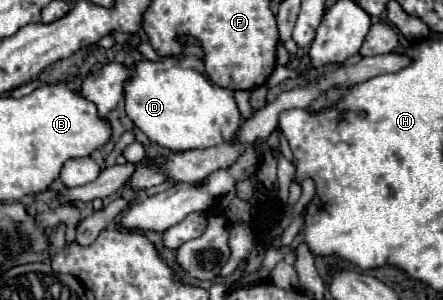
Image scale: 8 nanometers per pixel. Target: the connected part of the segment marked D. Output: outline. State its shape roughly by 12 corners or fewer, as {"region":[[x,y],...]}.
{"region":[[201,48],[137,62],[125,110],[173,152],[231,142],[241,114]]}

